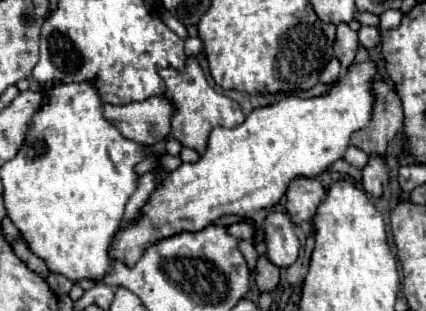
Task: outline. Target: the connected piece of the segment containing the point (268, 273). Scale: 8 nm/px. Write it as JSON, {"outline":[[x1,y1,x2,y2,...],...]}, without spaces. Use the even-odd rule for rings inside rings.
{"outline":[[257,243,257,253,261,255,259,263,257,263,257,271,255,271,255,281,257,281,257,287,259,291,265,291,265,293,271,293,277,289,281,277,279,277,279,269,267,261,265,257,265,251,263,251,265,243]]}

